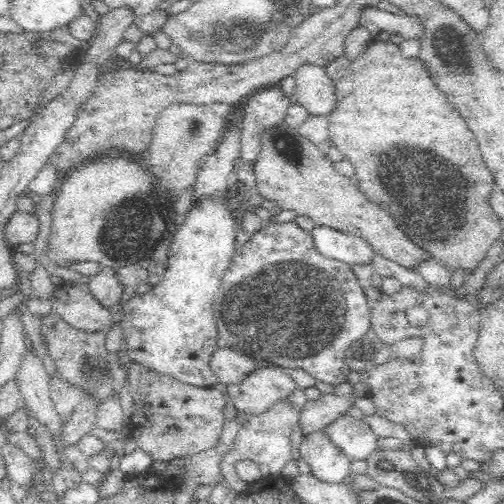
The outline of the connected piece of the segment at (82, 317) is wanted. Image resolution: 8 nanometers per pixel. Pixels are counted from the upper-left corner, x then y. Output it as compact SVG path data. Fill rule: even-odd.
M57 282L50 303L58 318L82 330L107 332L113 324L108 307L92 294L86 282Z

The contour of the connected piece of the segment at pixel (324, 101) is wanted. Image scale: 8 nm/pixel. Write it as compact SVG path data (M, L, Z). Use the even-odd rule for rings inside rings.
M302 66L293 77L296 101L309 116L330 116L336 108L335 84L318 66Z

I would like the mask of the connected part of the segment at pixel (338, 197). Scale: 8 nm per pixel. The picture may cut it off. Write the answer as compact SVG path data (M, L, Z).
M284 120L257 132L258 154L250 160L250 170L256 185L254 192L265 200L272 200L276 210L296 211L307 216L317 226L342 230L366 238L384 258L400 266L412 269L414 262L425 254L411 243L384 210L374 206L359 189L354 179L339 174L325 151L302 137L298 128L292 128Z

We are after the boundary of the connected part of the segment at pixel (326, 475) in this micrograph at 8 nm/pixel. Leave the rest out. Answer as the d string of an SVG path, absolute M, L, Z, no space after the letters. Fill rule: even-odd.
M324 430L304 435L299 449L301 457L311 467L311 474L320 480L342 483L350 474L352 459Z

